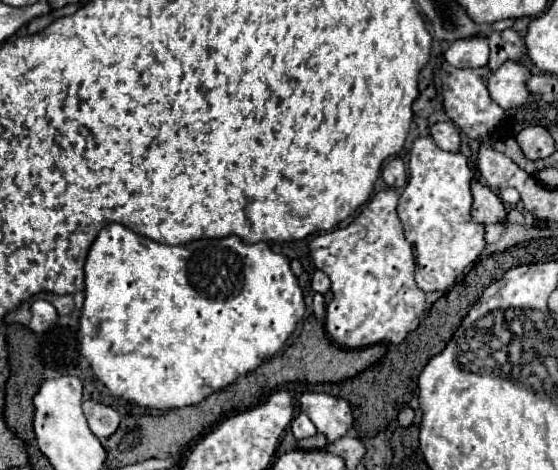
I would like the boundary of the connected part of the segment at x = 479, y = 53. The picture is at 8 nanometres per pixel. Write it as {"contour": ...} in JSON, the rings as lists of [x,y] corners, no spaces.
{"contour":[[[467,38],[457,40],[445,52],[445,60],[455,68],[481,68],[489,60],[489,46],[487,38]]]}

